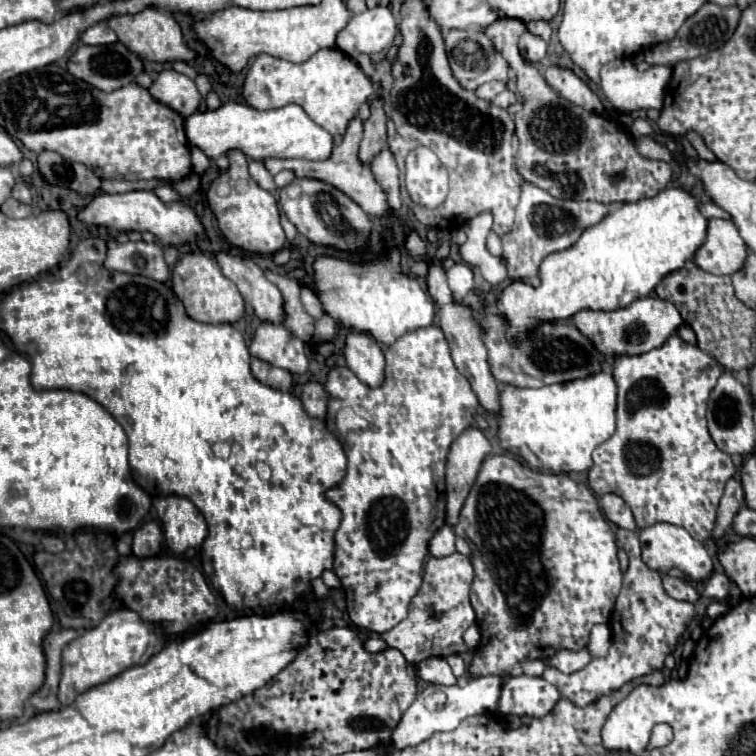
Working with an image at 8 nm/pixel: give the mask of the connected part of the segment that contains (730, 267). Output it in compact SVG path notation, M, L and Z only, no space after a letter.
M709 219L705 243L697 249L693 261L713 275L733 275L747 257L747 245L729 219Z

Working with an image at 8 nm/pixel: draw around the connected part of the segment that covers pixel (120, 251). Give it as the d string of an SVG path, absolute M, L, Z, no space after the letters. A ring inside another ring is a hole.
M109 241L105 267L109 271L145 275L155 281L169 279L169 267L165 265L163 247L159 243L145 243L145 241L115 243L115 241Z

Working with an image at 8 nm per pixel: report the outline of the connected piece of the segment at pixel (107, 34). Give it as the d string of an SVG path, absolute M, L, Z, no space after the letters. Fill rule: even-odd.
M99 21L81 33L81 41L85 45L107 45L107 43L115 43L117 35L107 27L105 21Z

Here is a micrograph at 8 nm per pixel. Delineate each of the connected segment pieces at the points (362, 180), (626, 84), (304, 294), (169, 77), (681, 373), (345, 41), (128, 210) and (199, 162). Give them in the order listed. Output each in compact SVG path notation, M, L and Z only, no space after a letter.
M355 117L353 121L349 121L347 133L343 137L343 141L339 145L333 147L333 153L329 159L325 161L309 161L309 159L265 159L265 167L271 175L277 175L281 169L291 169L297 177L313 177L313 179L321 179L325 183L331 183L333 187L341 189L347 197L351 197L357 205L361 205L361 209L365 209L365 213L369 213L371 217L377 219L389 219L393 215L389 201L385 197L385 191L381 189L381 185L377 185L377 179L373 177L373 171L369 165L365 165L359 157L357 157L357 149L361 145L361 133L363 133L363 121L359 117Z
M617 59L601 69L601 91L603 95L623 113L637 109L661 109L663 107L663 91L671 77L671 67L650 67L645 61L637 65L647 71L637 71L629 59Z
M303 287L303 289L301 289L301 303L303 303L305 311L307 311L311 317L315 317L315 319L321 317L323 307L321 307L321 301L317 299L317 295L315 295L313 289L309 289L309 287Z
M173 69L161 71L159 77L153 81L149 93L153 95L153 99L171 107L185 119L201 105L201 93L197 91L195 81Z
M673 333L665 345L649 353L619 355L615 359L613 379L617 383L617 431L593 451L589 485L597 497L605 493L623 497L631 507L639 529L655 523L671 523L687 529L697 541L705 541L713 535L723 487L727 479L735 475L731 457L715 447L705 421L709 393L719 375L719 363L699 347L685 343L677 333Z
M389 7L367 9L349 19L349 25L337 35L337 47L349 57L359 53L379 53L391 47L395 37L395 17Z
M129 191L121 195L109 195L109 193L99 193L91 199L87 207L83 207L77 213L81 223L89 225L103 225L109 229L117 231L149 231L153 233L163 245L181 245L193 241L199 233L203 233L203 227L193 213L191 207L183 205L181 201L175 203L163 203L155 193L151 191Z
M197 147L191 149L191 161L193 161L193 171L199 173L199 175L203 175L209 169L209 165L211 165L209 157L201 149L197 149Z

